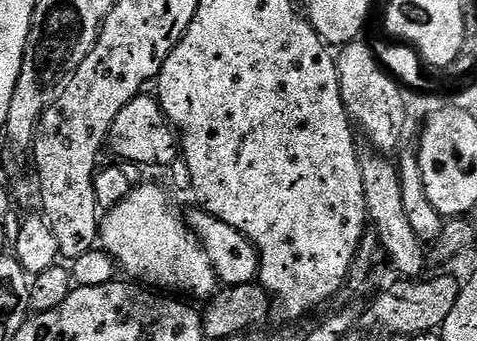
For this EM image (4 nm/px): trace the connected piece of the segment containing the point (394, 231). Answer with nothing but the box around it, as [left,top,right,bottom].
[357,147,426,279]

